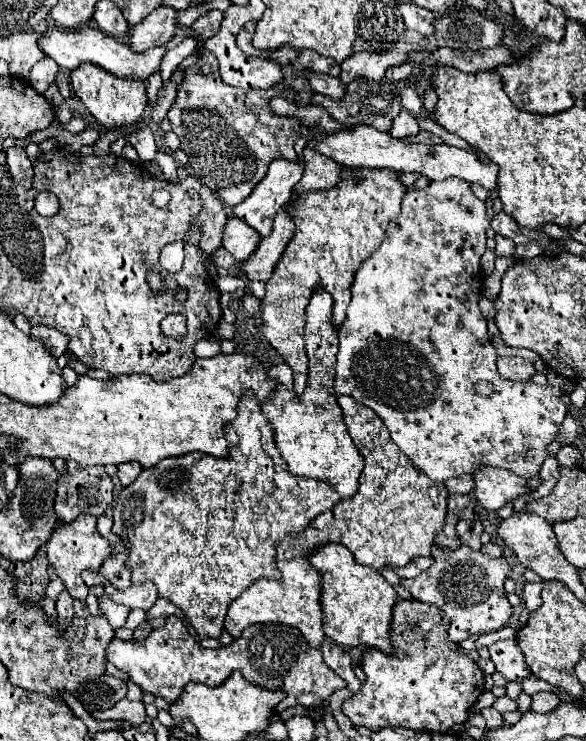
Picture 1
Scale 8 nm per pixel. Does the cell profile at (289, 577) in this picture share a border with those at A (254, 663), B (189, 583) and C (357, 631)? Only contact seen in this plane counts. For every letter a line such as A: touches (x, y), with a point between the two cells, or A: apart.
A: touches (284, 624)
B: touches (249, 586)
C: touches (319, 594)

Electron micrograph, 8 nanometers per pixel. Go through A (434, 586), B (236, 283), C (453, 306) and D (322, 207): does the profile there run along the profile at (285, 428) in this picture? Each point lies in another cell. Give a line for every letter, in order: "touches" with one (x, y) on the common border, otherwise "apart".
A: apart
B: apart
C: touches (335, 363)
D: touches (304, 339)

